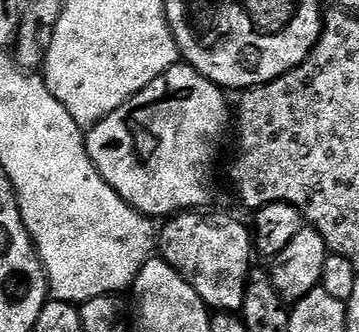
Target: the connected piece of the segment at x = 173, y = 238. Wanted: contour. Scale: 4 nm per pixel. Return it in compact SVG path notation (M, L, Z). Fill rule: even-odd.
M182 212L172 215L159 230L159 254L164 258L191 288L195 288L197 295L204 300L205 305L213 312L239 312L243 308L245 285L249 279L251 263L255 258L253 239L248 225L245 226L237 218L229 214L205 214L209 212Z

